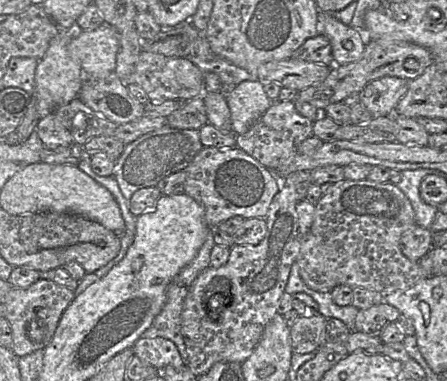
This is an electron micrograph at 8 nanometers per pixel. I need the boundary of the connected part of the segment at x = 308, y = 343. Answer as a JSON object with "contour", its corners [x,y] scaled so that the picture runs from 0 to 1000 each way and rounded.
{"contour":[[[720,824],[669,829],[649,858],[655,927],[685,929],[707,924],[720,908],[732,835]]]}

